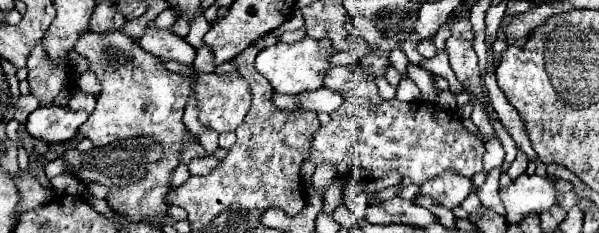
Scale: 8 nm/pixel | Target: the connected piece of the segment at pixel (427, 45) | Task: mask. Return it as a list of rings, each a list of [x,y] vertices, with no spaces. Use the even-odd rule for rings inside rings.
[[[430,36],[430,38],[420,40],[420,42],[418,42],[418,46],[416,46],[416,50],[418,50],[420,55],[426,59],[436,56],[436,46],[434,46],[434,42],[432,42],[432,36]]]

